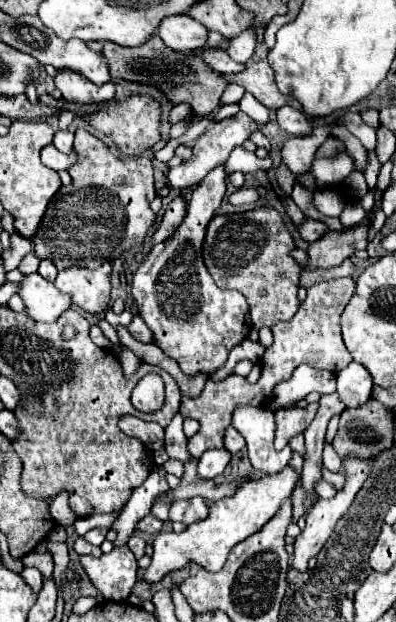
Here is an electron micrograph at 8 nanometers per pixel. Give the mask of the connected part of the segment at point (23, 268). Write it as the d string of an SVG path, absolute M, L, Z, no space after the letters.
M31 251L31 253L29 253L29 255L25 255L25 257L23 257L23 261L19 263L19 271L21 271L21 273L25 273L25 275L35 273L35 271L37 271L37 267L39 267L39 261L41 261L41 259Z

